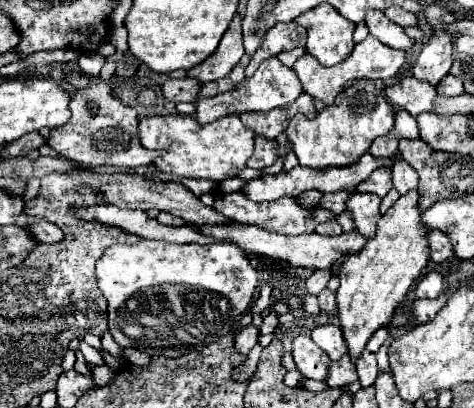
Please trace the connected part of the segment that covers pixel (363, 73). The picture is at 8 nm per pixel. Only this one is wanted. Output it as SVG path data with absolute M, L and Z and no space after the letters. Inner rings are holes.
M366 37L364 41L356 43L354 51L350 53L350 57L344 61L344 63L338 63L334 67L322 67L312 55L302 55L296 65L294 65L294 71L304 87L304 91L308 95L312 95L314 99L320 99L324 105L332 105L334 103L334 97L344 89L348 87L352 81L356 79L370 79L370 81L376 81L376 79L390 79L398 73L398 69L404 65L404 59L406 59L406 53L404 51L398 51L398 49L392 49L392 47L386 47L384 43L380 43L378 39L374 37Z

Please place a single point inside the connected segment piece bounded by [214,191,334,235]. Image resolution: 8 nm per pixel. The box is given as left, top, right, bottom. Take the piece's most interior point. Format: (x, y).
(287, 217)

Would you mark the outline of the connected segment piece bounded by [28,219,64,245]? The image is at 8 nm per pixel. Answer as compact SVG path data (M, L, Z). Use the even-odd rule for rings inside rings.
M40 219L40 221L36 221L32 227L28 227L36 237L38 237L38 241L40 243L58 243L58 241L62 241L64 239L64 235L62 235L62 231L54 225L54 223L48 223L48 221L44 221L44 219Z

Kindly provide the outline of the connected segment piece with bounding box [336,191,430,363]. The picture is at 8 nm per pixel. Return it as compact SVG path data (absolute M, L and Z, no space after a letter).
M410 191L408 195L402 195L378 219L378 231L372 239L364 243L362 251L348 255L342 261L342 269L338 273L340 287L336 291L336 301L338 301L338 321L352 363L360 359L374 331L390 323L394 309L402 303L414 279L428 265L428 259L430 259L428 231L420 223L418 191Z

